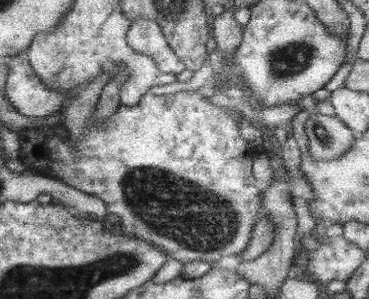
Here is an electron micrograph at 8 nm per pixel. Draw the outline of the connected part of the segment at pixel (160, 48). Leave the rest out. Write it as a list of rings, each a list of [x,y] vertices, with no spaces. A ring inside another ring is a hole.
[[[147,17],[130,21],[126,39],[135,52],[153,57],[162,73],[179,74],[186,69],[185,63],[171,50],[155,21]]]

